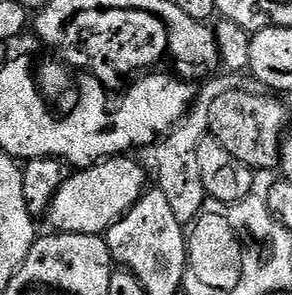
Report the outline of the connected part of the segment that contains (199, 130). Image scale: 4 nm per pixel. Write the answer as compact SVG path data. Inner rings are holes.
M225 71L222 74L216 74L213 78L200 84L196 92L196 100L188 110L187 116L156 144L153 151L155 152L158 188L167 198L177 221L184 225L191 224L195 220L203 202L207 199L204 183L201 180L201 171L198 170L197 144L210 132L209 110L213 101L220 95L227 95L231 90L248 92L249 95L261 95L267 91L260 80L244 72Z

